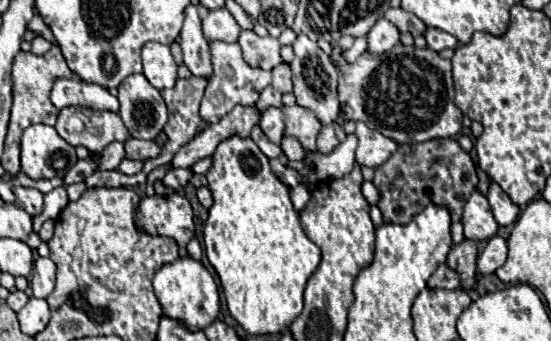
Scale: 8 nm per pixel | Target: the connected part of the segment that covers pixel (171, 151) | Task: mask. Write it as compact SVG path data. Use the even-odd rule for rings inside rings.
M192 76L188 80L178 80L174 88L160 92L162 98L164 98L164 102L166 102L166 106L168 106L168 114L170 114L168 124L164 126L164 134L168 136L168 142L164 144L160 156L156 156L150 162L144 162L144 172L146 174L150 174L154 168L158 168L162 164L168 164L172 160L172 156L178 152L180 146L184 146L186 142L190 142L198 132L202 132L206 128L206 122L198 114L198 106L200 106L202 94L206 90L206 84L208 84L208 78L204 78L204 76Z

